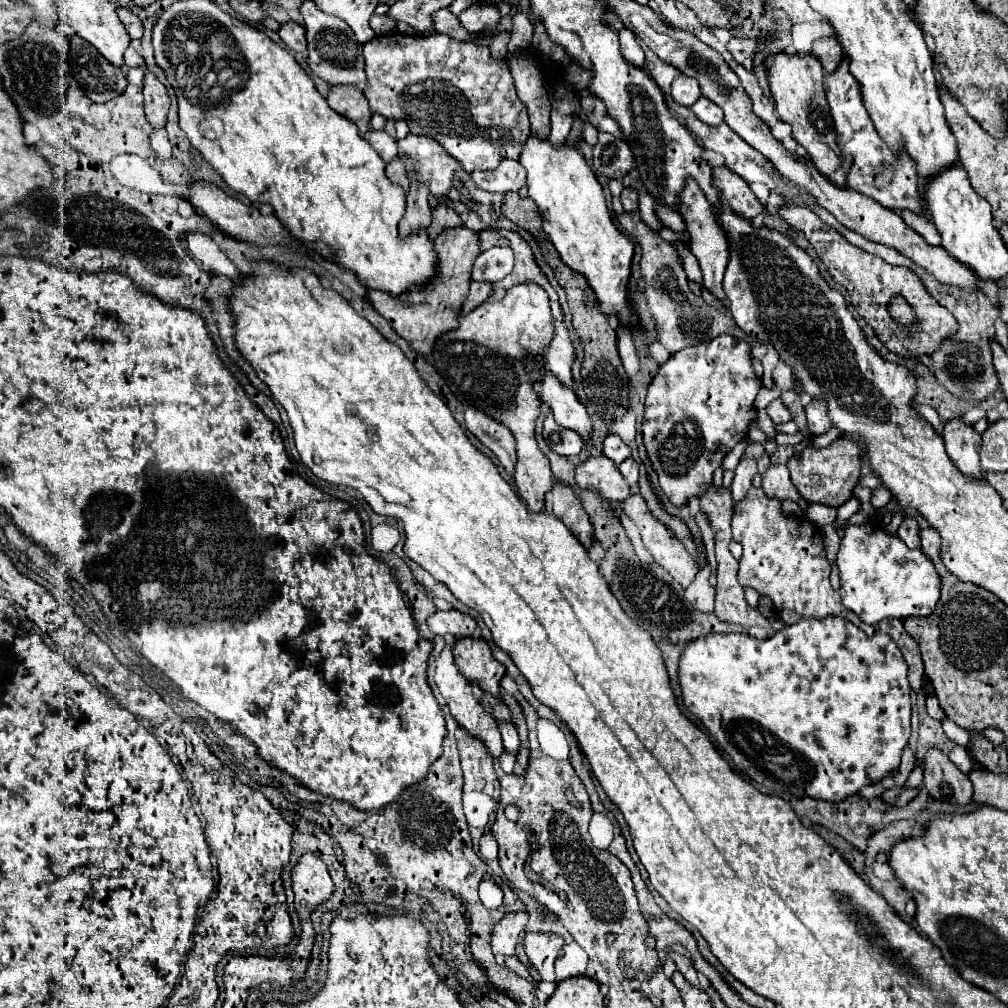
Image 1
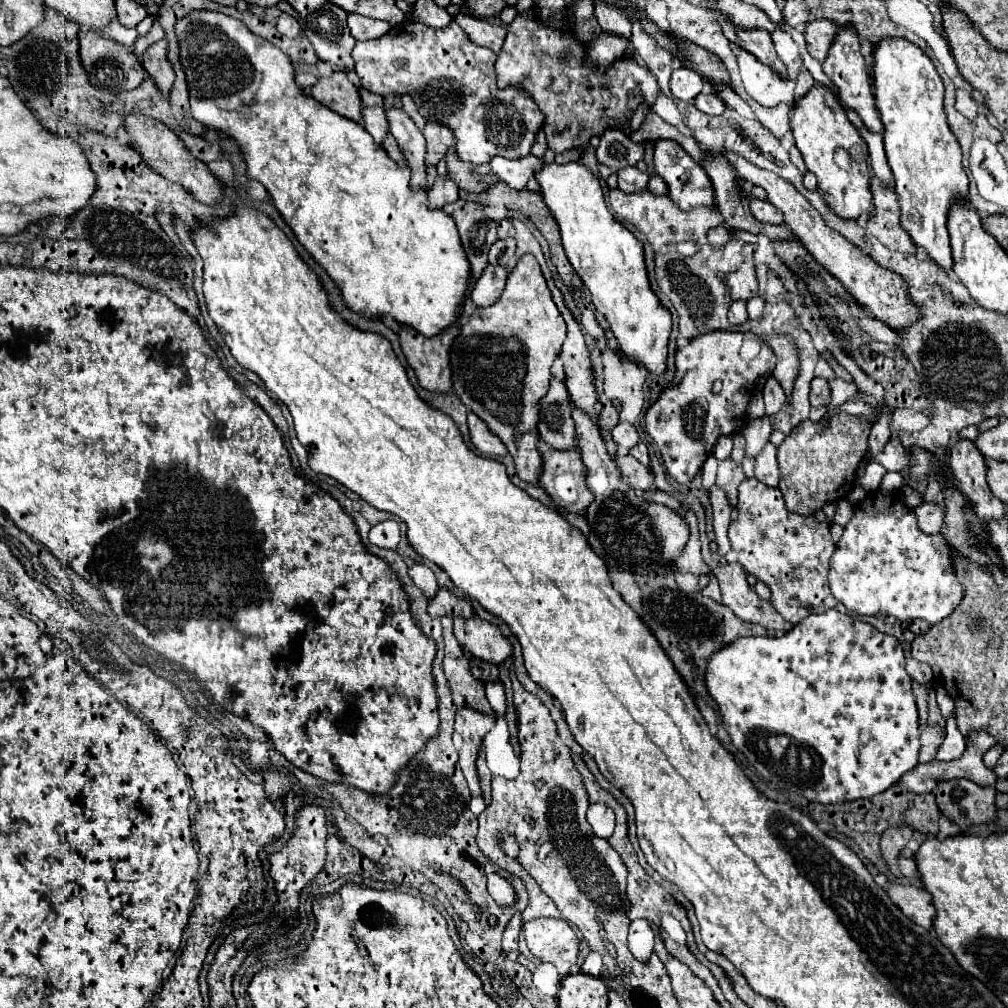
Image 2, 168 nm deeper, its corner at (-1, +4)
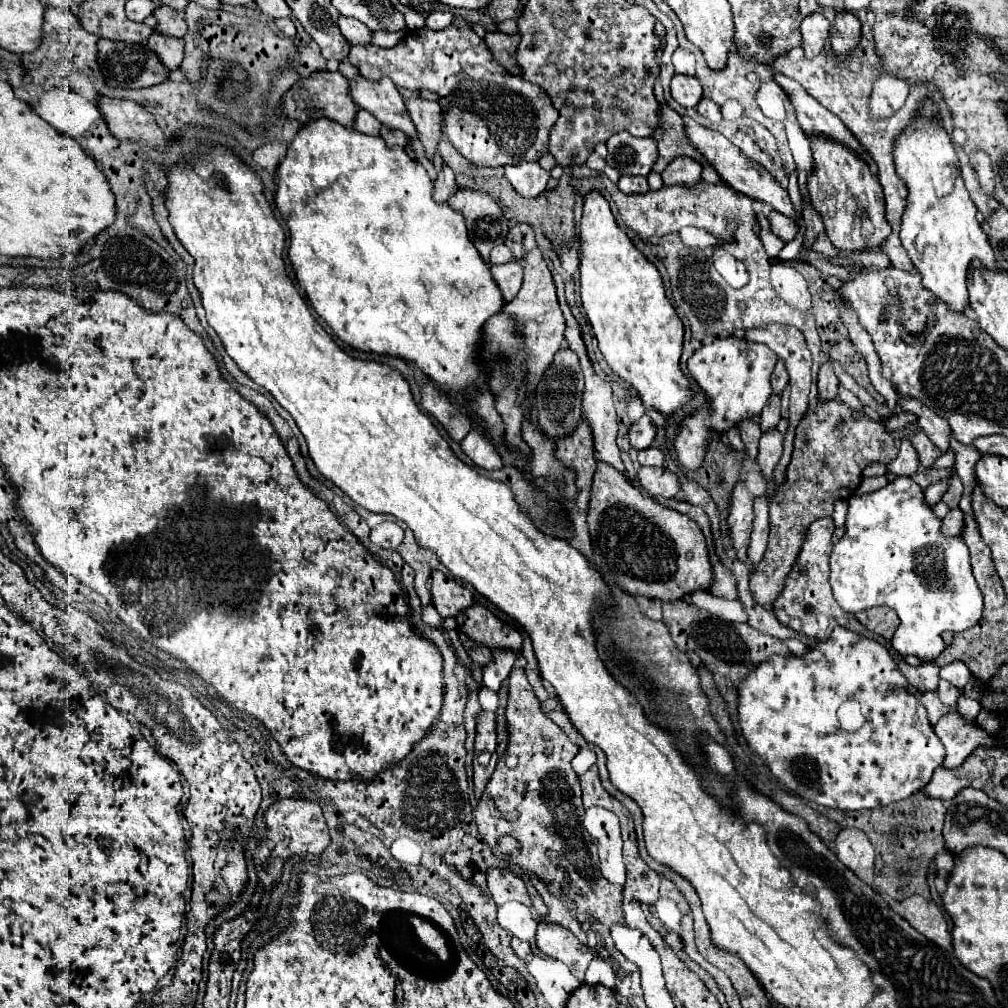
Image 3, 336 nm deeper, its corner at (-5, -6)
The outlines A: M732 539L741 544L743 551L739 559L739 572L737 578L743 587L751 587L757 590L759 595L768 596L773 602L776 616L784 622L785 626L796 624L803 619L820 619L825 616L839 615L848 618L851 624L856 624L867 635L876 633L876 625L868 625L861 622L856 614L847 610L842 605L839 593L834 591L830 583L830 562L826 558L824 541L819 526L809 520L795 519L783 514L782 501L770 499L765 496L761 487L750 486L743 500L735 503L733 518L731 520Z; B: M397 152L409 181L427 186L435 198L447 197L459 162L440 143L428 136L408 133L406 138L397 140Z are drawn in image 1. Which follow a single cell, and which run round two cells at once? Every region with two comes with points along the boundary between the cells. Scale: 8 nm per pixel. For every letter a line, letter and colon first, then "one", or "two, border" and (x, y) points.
A: one
B: one

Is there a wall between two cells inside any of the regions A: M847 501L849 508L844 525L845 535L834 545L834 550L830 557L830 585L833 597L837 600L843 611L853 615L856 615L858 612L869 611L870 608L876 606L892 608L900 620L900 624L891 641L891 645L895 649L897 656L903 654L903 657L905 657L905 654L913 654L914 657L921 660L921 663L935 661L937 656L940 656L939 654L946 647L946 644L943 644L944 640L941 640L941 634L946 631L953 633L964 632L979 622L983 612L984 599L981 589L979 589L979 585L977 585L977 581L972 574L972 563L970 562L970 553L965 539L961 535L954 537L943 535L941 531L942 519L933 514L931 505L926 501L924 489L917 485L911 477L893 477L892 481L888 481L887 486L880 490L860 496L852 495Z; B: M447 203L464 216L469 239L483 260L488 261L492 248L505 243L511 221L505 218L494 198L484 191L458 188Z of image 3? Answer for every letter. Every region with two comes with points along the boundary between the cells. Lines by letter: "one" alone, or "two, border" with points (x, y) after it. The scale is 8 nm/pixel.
A: one
B: one

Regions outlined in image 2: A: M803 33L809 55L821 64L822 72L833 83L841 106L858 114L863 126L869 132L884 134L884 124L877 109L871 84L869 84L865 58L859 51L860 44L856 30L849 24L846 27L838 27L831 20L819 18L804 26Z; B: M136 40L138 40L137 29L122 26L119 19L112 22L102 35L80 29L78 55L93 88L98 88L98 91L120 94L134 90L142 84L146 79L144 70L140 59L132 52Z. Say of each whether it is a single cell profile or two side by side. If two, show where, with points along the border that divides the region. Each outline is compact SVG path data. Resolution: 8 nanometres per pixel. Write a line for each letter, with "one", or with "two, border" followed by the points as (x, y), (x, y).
A: two, border (839, 27), (828, 49), (826, 58), (820, 63)
B: two, border (102, 34), (121, 46), (131, 49)

